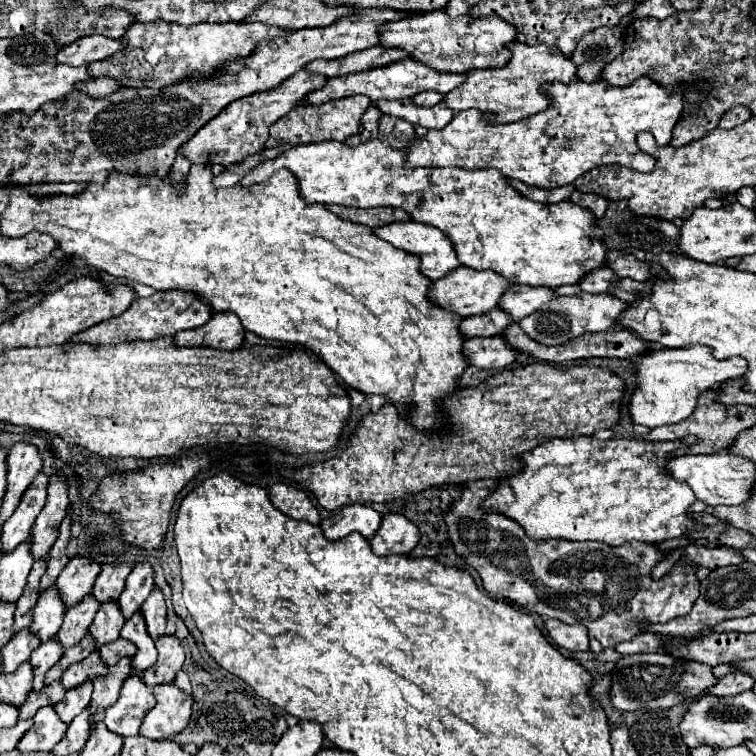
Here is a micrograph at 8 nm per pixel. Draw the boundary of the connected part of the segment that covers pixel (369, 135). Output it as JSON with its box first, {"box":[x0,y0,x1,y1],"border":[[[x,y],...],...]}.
{"box":[362,105,382,139],"border":[[[370,105],[362,117],[362,139],[374,139],[378,135],[380,117],[382,117],[382,113],[378,111],[378,107]]]}

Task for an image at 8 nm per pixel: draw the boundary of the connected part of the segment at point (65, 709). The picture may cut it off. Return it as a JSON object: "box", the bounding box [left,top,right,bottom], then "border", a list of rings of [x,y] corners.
{"box":[54,683,92,723],"border":[[[84,683],[84,687],[74,687],[72,691],[66,691],[64,699],[56,703],[54,709],[64,723],[70,723],[78,713],[82,713],[88,707],[90,695],[92,695],[92,683]]]}

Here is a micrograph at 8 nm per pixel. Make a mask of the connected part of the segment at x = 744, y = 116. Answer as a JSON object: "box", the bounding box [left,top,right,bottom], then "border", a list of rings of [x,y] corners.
{"box":[720,107,752,129],"border":[[[732,107],[730,111],[726,111],[726,113],[722,115],[720,127],[722,127],[722,129],[734,129],[734,127],[738,127],[740,123],[748,121],[750,117],[752,117],[752,113],[750,113],[748,107]]]}

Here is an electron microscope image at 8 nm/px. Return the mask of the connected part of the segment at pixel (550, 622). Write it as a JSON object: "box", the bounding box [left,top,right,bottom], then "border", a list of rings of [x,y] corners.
{"box":[546,619,588,651],"border":[[[546,619],[548,635],[556,645],[568,651],[588,651],[588,629],[584,625],[566,625],[558,619]]]}

